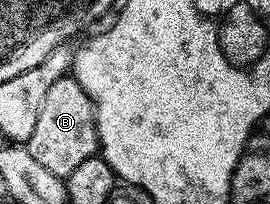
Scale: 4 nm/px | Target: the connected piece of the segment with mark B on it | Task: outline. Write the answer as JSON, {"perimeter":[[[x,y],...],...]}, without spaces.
{"perimeter":[[[72,75],[56,79],[44,95],[44,107],[40,107],[40,116],[36,119],[36,131],[32,131],[32,139],[28,148],[37,161],[52,175],[67,178],[84,163],[84,159],[95,156],[99,152],[98,124],[94,118],[92,99],[80,87],[80,83]]]}

